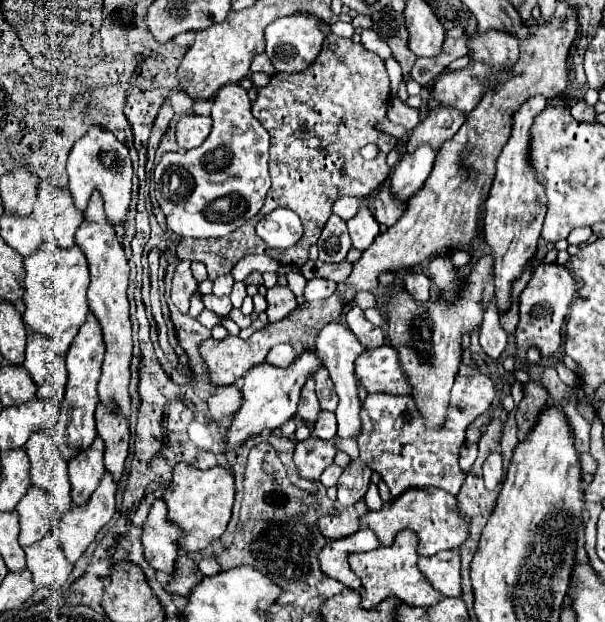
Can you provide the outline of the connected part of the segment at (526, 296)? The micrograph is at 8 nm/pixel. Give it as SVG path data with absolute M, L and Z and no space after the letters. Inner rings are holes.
M541 263L535 267L527 287L519 297L519 323L515 329L515 345L517 357L525 359L525 351L529 347L539 347L543 357L551 357L561 347L561 329L565 325L567 309L575 297L575 279L563 265Z

